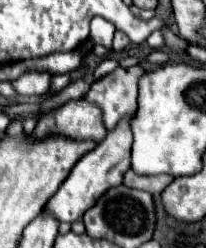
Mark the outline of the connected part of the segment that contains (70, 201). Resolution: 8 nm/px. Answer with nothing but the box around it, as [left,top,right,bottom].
[46,113,136,223]

